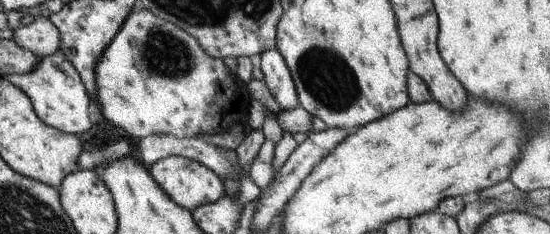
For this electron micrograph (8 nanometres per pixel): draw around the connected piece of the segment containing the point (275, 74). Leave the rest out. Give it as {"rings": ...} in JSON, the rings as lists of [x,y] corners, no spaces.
{"rings":[[[273,47],[262,51],[257,55],[256,60],[263,74],[262,79],[273,99],[279,103],[281,110],[293,109],[297,106],[296,89],[278,49]]]}

